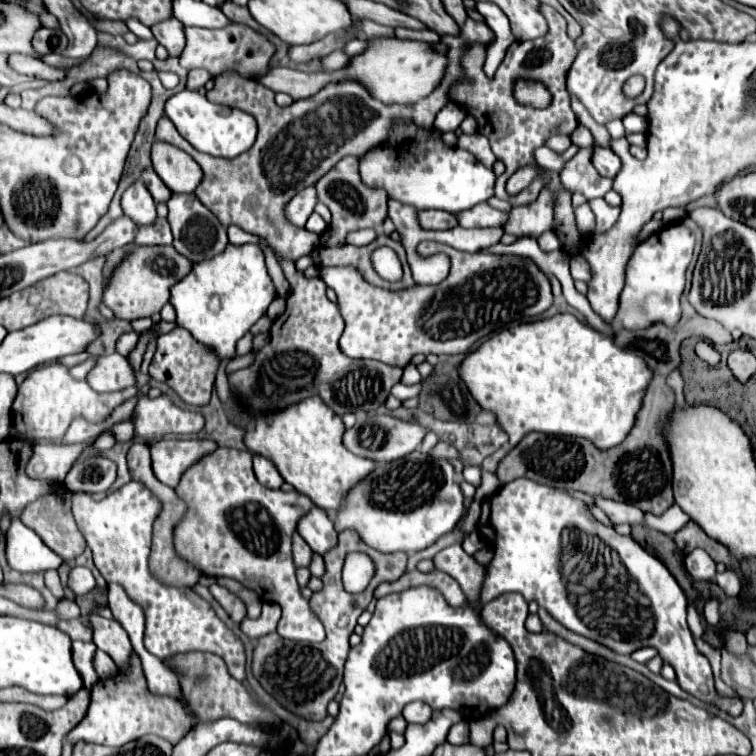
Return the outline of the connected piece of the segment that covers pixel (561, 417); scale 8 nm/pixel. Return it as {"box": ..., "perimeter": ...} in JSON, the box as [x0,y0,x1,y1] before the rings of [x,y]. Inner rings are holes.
{"box":[460,314,654,450],"perimeter":[[[556,314],[548,320],[520,324],[496,334],[464,358],[460,374],[480,406],[498,416],[498,422],[508,436],[516,434],[522,440],[534,430],[544,434],[564,434],[586,438],[600,450],[618,446],[626,440],[654,378],[654,372],[648,370],[648,364],[640,356],[618,348],[610,336],[582,324],[572,314]]]}

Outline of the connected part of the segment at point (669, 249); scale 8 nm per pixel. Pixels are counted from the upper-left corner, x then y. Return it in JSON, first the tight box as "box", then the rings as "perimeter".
{"box":[614,222,694,330],"perimeter":[[[682,222],[666,224],[660,232],[654,232],[648,240],[640,242],[636,254],[632,254],[626,270],[626,284],[620,294],[620,306],[614,316],[614,324],[626,330],[646,330],[654,324],[666,324],[674,328],[680,322],[682,306],[680,298],[686,286],[686,270],[694,254],[694,234]]]}

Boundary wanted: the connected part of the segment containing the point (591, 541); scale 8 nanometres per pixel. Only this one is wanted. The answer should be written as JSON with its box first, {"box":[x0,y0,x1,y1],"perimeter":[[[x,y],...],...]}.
{"box":[478,478,744,716],"perimeter":[[[516,478],[508,482],[492,498],[482,502],[478,529],[494,546],[494,560],[484,568],[478,604],[484,606],[500,594],[518,592],[526,602],[538,602],[538,606],[544,608],[564,628],[588,636],[590,640],[618,654],[632,654],[634,650],[652,646],[664,660],[672,664],[682,690],[704,702],[716,704],[730,716],[740,716],[744,708],[742,700],[718,698],[712,688],[710,664],[706,656],[698,652],[686,624],[688,600],[668,568],[658,558],[648,554],[638,542],[602,526],[592,514],[586,512],[588,508],[584,502],[576,500],[568,492],[538,484],[530,478]]]}

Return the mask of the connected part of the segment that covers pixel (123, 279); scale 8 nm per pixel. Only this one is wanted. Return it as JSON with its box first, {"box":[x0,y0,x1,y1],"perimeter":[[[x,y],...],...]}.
{"box":[102,246,192,322],"perimeter":[[[136,246],[136,250],[132,250],[132,258],[128,258],[128,262],[124,262],[120,270],[116,270],[116,278],[112,278],[112,284],[108,284],[108,290],[104,290],[102,300],[116,314],[116,318],[128,322],[148,318],[152,314],[158,314],[162,306],[168,304],[170,288],[184,276],[188,276],[190,270],[192,262],[176,252],[174,246]]]}

